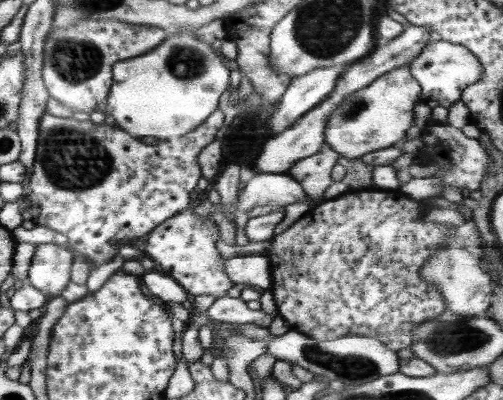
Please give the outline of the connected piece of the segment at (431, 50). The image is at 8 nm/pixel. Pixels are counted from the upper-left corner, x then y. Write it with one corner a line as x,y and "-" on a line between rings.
445,40
429,41
422,52
410,63
413,77
423,87
421,102
429,107
449,107
459,101
469,85
483,77
483,64
467,46

